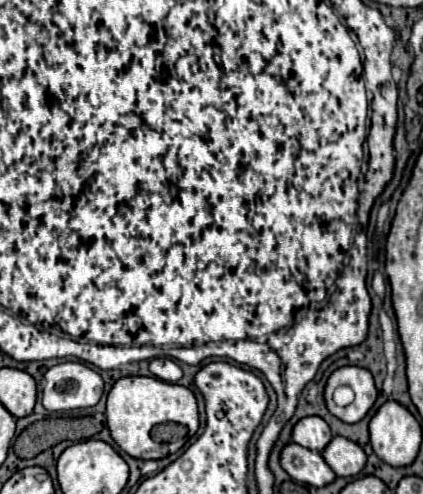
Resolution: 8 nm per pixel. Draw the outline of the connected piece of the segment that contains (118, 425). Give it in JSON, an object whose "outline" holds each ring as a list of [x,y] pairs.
{"outline":[[[124,376],[114,382],[114,386],[108,392],[106,400],[106,424],[114,438],[114,442],[130,456],[144,458],[144,460],[158,460],[164,458],[176,450],[180,450],[188,438],[192,438],[198,430],[198,404],[186,386],[170,384],[154,376]]]}

